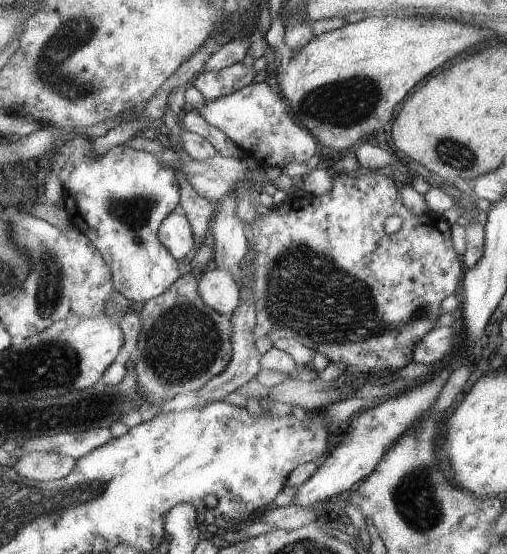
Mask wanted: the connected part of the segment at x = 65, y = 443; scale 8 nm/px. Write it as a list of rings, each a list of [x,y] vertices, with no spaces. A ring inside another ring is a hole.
[[[101,428],[81,433],[60,433],[42,436],[26,440],[21,447],[24,454],[32,454],[32,452],[62,453],[78,460],[93,450],[104,446],[112,439],[114,439],[114,436],[108,428]]]

